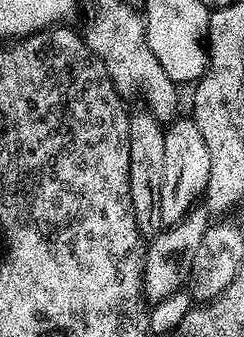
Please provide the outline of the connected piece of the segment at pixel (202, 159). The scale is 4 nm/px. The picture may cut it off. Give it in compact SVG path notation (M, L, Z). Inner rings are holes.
M180 115L164 130L164 164L162 166L162 187L158 207L162 211L165 227L177 225L190 210L197 208L204 196L210 179L210 151L206 151L206 139L198 131L191 116Z

